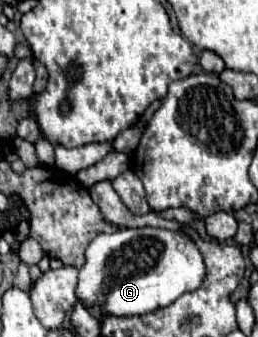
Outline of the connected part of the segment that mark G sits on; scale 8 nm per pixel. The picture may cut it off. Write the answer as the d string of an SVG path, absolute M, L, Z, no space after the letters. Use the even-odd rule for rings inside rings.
M140 227L140 229L120 229L116 233L100 233L86 249L86 263L80 269L76 297L84 301L86 309L98 319L102 313L110 315L144 315L160 307L170 305L186 291L196 291L206 275L204 259L196 243L184 231Z

